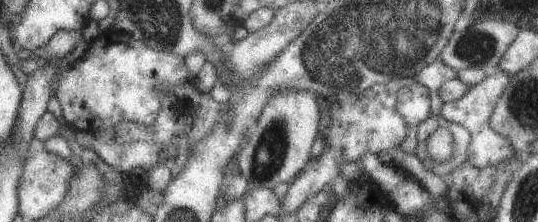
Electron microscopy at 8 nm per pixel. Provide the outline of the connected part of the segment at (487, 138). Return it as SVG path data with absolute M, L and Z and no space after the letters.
M498 71L491 76L485 76L484 80L477 82L474 86L469 86L456 100L442 103L439 108L439 115L451 123L458 123L463 126L470 135L467 144L466 160L476 169L484 166L496 166L499 162L511 163L513 158L513 150L510 143L498 133L495 133L488 124L488 119L496 101L506 85L510 74Z

